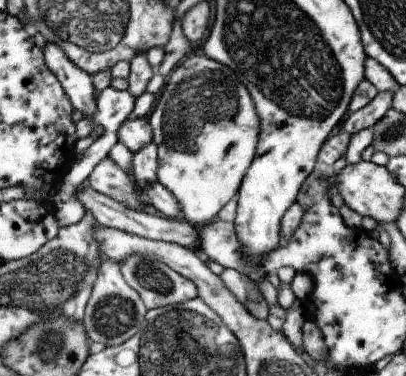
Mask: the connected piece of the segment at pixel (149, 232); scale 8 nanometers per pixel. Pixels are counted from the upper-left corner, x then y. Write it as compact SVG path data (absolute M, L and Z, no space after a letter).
M80 187L77 195L80 202L84 204L84 208L91 210L94 218L102 226L118 229L122 232L136 235L148 240L178 243L186 248L190 247L191 249L199 251L198 229L192 224L181 222L178 219L168 220L166 218L162 218L162 216L154 216L146 213L145 211L130 208L126 203L118 202L109 196L100 194L92 187L88 187L87 189Z

